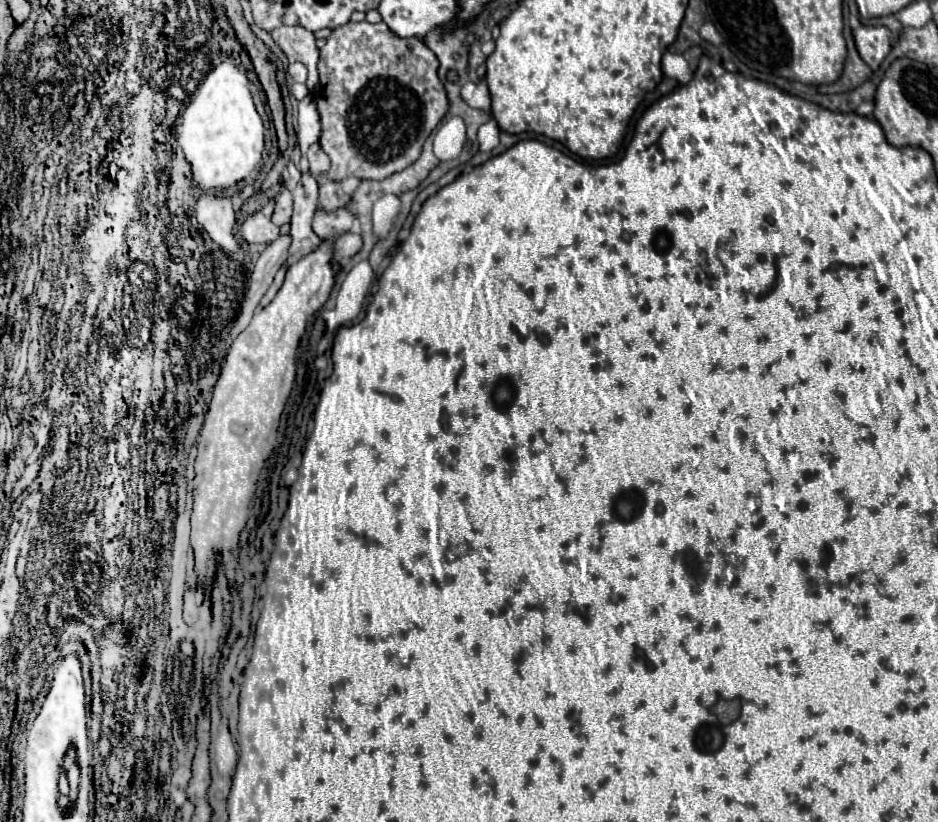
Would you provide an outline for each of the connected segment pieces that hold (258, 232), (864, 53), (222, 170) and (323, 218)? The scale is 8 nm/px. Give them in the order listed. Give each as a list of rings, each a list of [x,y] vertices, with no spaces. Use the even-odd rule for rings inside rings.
[[[270,200],[262,210],[250,214],[244,222],[240,222],[240,236],[248,244],[256,244],[256,242],[270,244],[278,238],[278,228],[270,222],[272,210],[274,210],[274,202]]]
[[[858,26],[854,30],[854,42],[860,58],[872,70],[878,70],[880,62],[890,52],[890,30],[884,26]]]
[[[220,62],[198,84],[176,120],[176,136],[192,164],[192,182],[204,192],[228,188],[250,176],[264,150],[264,124],[254,108],[246,74],[234,62]]]
[[[324,208],[316,210],[314,216],[314,232],[320,238],[338,238],[342,232],[346,232],[352,226],[354,214],[348,210],[334,210],[334,212],[326,212]]]

